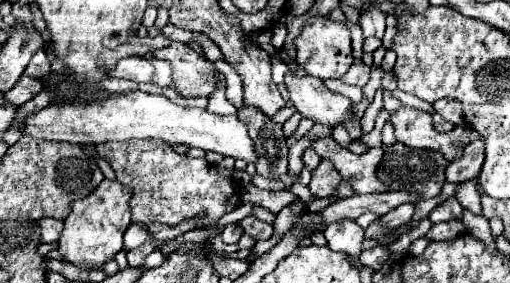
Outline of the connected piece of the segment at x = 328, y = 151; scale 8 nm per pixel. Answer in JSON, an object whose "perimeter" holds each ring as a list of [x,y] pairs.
{"perimeter":[[[333,137],[317,139],[311,143],[311,147],[319,153],[323,159],[331,159],[335,169],[341,173],[343,179],[349,179],[355,193],[383,193],[389,191],[385,183],[377,177],[377,165],[381,165],[383,147],[371,149],[365,155],[355,155],[349,149],[341,147]]]}

